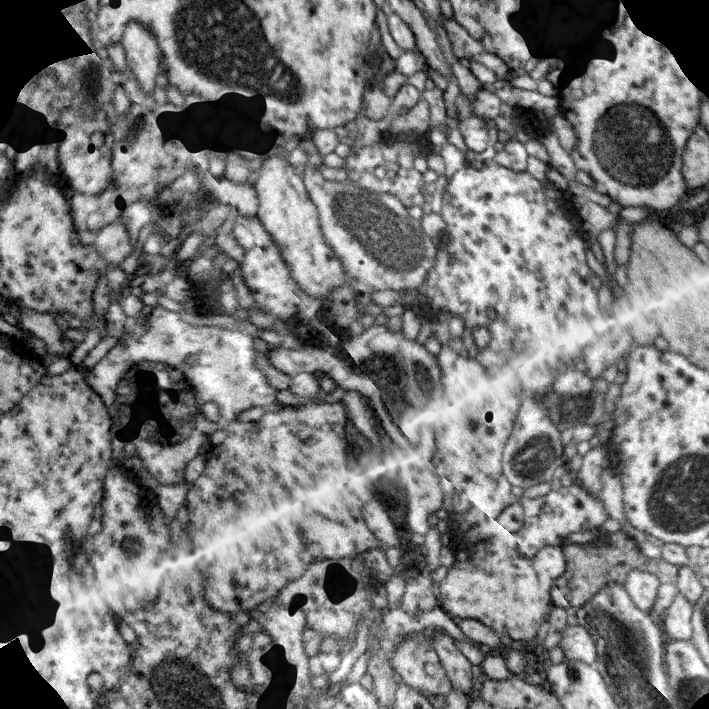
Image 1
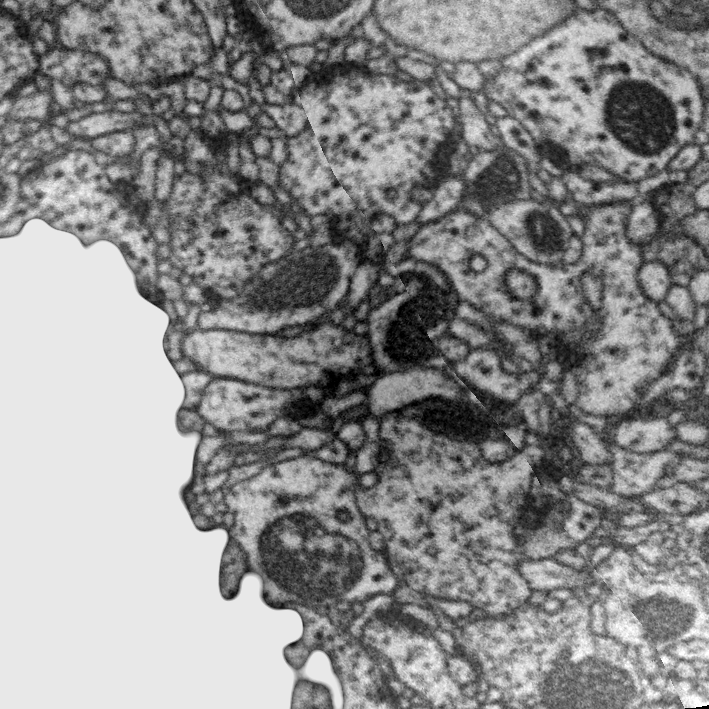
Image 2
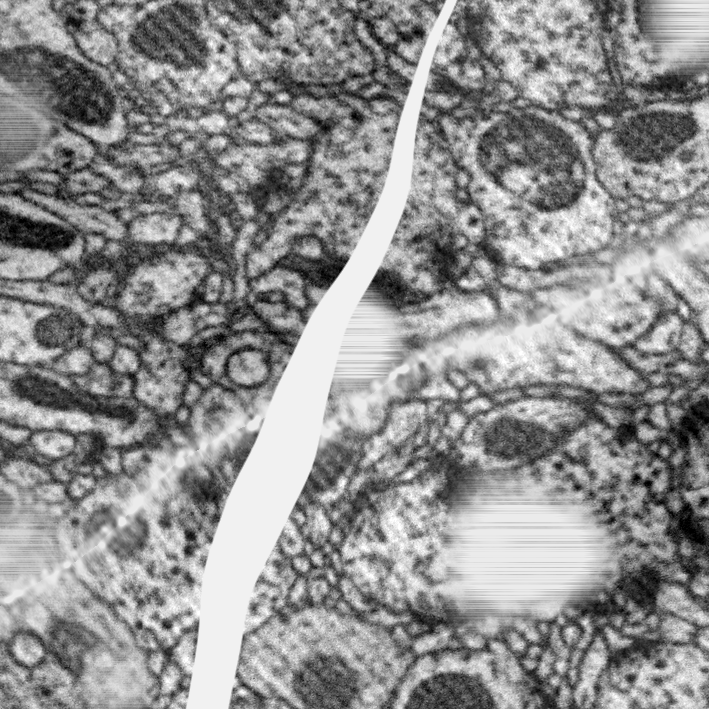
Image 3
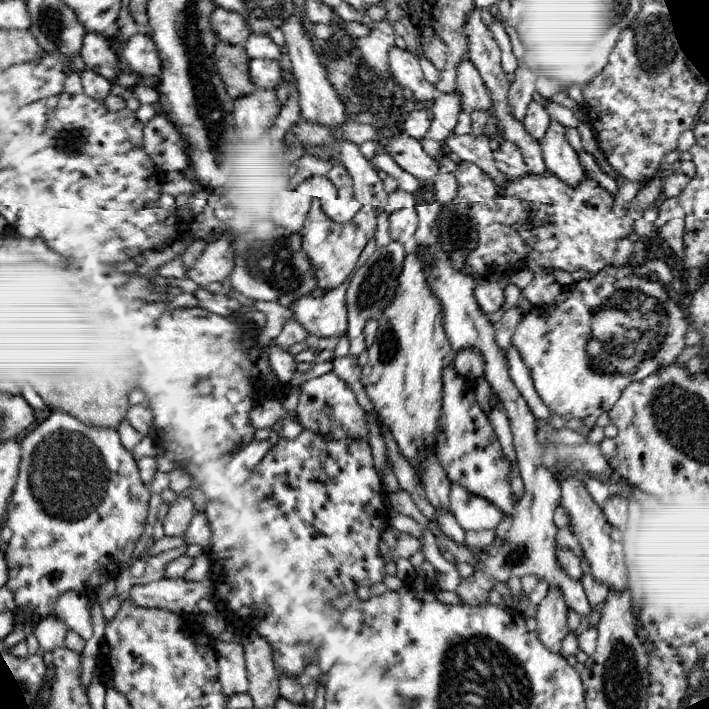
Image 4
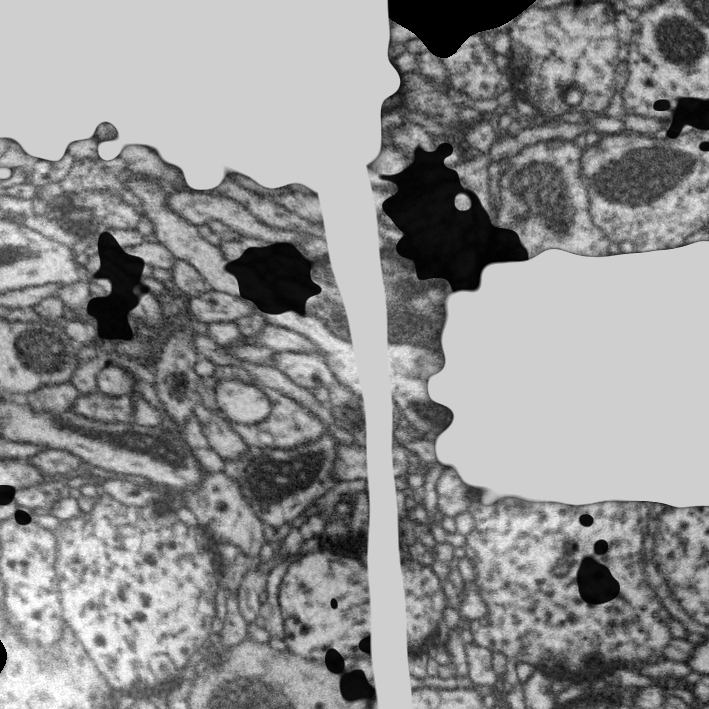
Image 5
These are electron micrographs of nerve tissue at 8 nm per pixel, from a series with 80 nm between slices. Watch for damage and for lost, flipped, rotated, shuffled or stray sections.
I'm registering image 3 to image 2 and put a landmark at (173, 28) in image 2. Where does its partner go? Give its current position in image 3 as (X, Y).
(632, 701)

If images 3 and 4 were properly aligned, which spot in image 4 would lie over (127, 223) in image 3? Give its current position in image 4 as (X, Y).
(399, 35)

